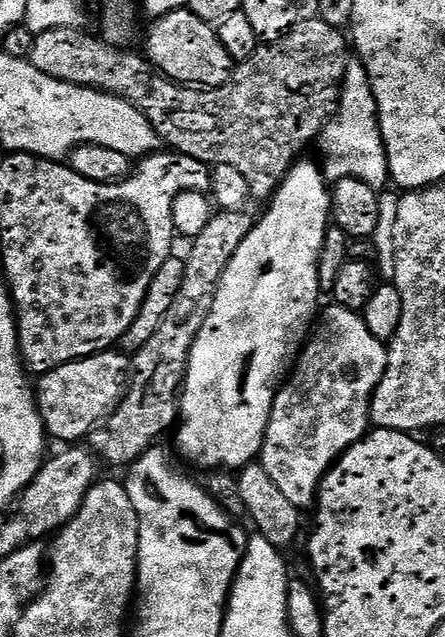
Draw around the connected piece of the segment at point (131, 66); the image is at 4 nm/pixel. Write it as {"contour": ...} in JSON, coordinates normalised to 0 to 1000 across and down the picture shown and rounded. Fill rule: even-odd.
{"contour":[[[676,28],[667,31],[665,39],[638,57],[627,57],[625,61],[609,66],[593,66],[578,74],[575,82],[557,94],[537,96],[528,102],[521,121],[494,138],[454,138],[447,135],[416,135],[396,130],[393,126],[380,126],[366,116],[346,116],[346,108],[321,86],[315,88],[306,82],[288,82],[285,74],[258,72],[234,68],[222,55],[189,50],[180,44],[130,44],[126,47],[103,47],[101,50],[81,52],[81,64],[67,78],[61,93],[79,107],[94,110],[94,116],[112,116],[112,122],[137,126],[151,132],[171,132],[180,138],[216,138],[222,144],[243,144],[249,151],[274,154],[283,160],[292,160],[292,166],[324,181],[337,192],[337,198],[346,198],[346,204],[360,212],[362,221],[380,234],[418,242],[427,248],[445,248],[456,257],[483,261],[488,257],[506,257],[508,261],[526,261],[526,267],[535,267],[535,273],[544,273],[544,279],[553,279],[553,286],[562,292],[569,309],[596,308],[609,309],[627,295],[631,283],[647,275],[656,259],[667,256],[674,237],[690,229],[692,224],[708,221],[719,209],[728,206],[728,199],[737,190],[755,181],[757,170],[764,168],[764,141],[773,135],[773,118],[778,116],[778,104],[787,93],[787,63],[766,46],[742,41],[735,35],[717,28],[690,31]]]}

